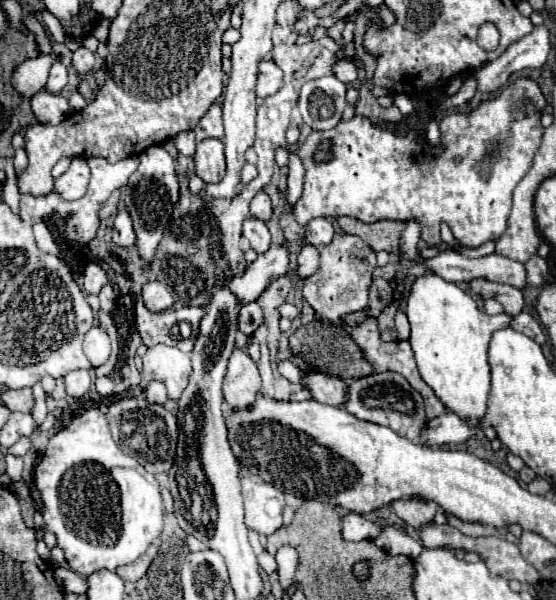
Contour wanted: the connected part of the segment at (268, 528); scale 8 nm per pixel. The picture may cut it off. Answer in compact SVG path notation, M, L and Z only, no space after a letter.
M242 476L240 484L244 496L246 526L264 536L274 534L282 526L284 494L270 484L248 476Z

